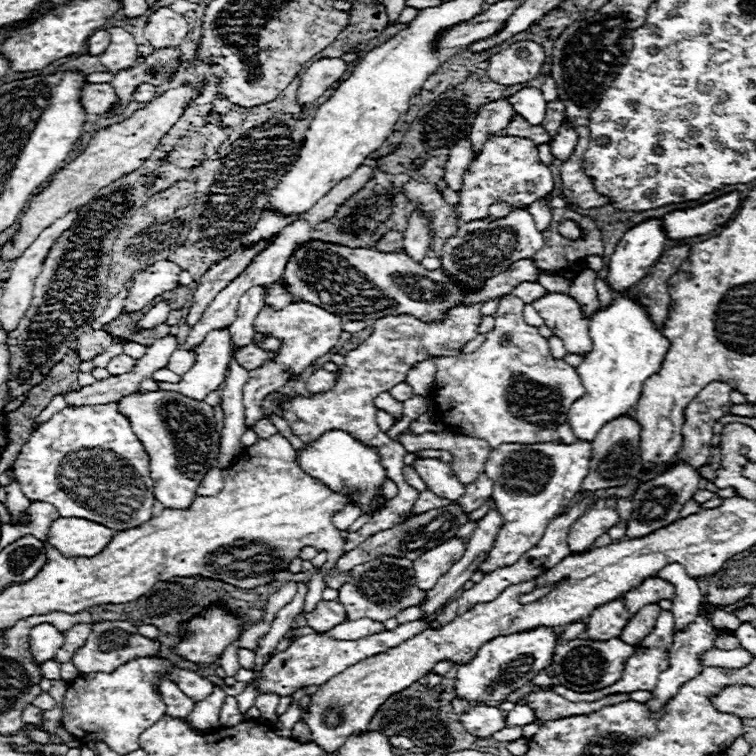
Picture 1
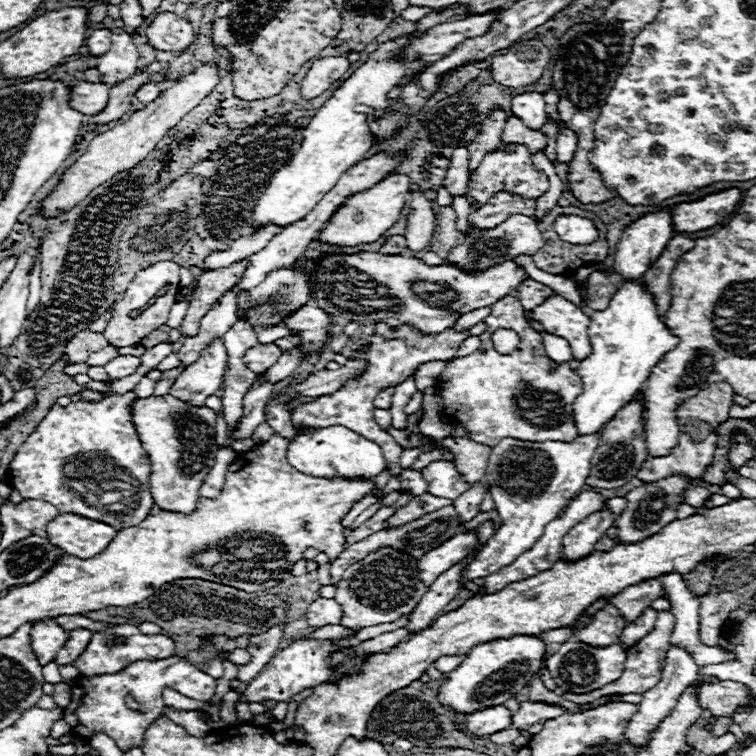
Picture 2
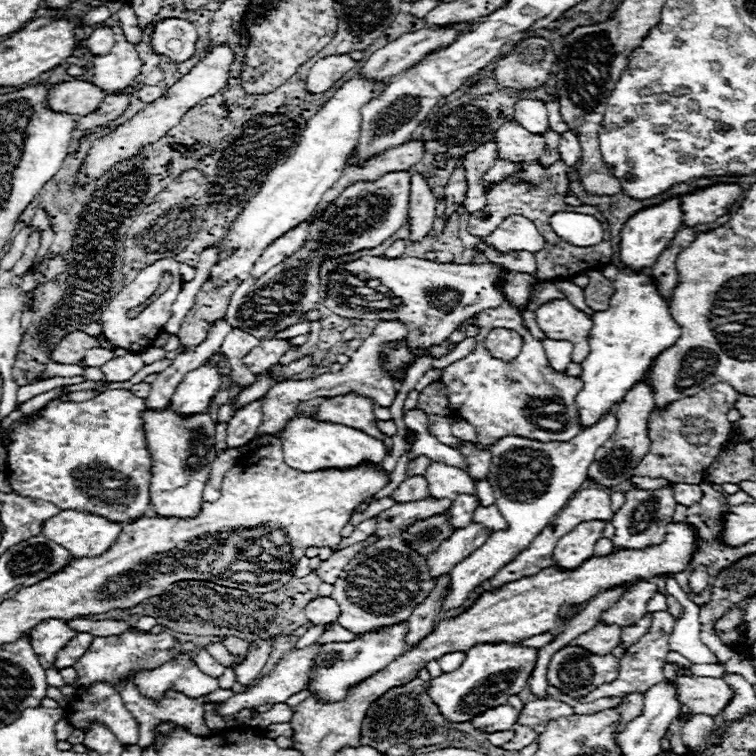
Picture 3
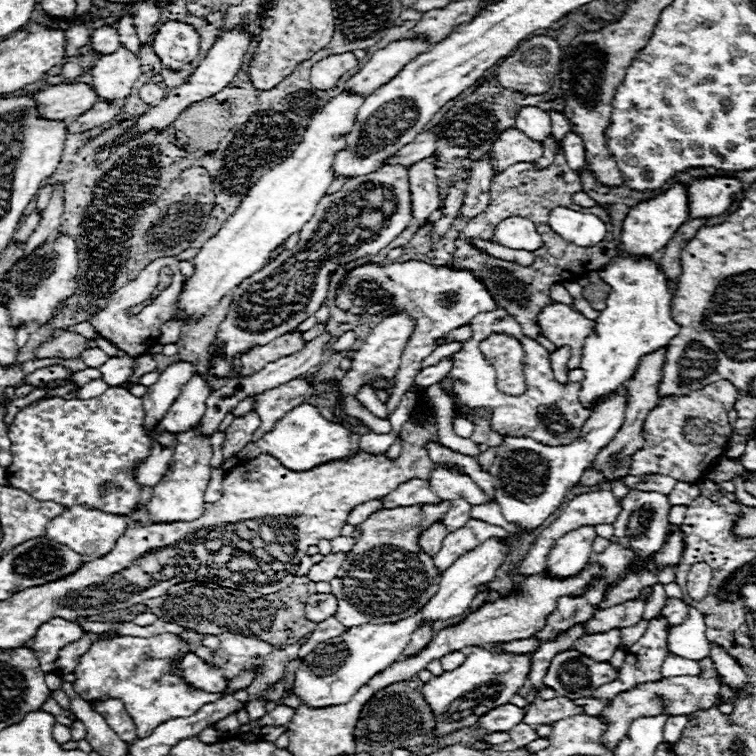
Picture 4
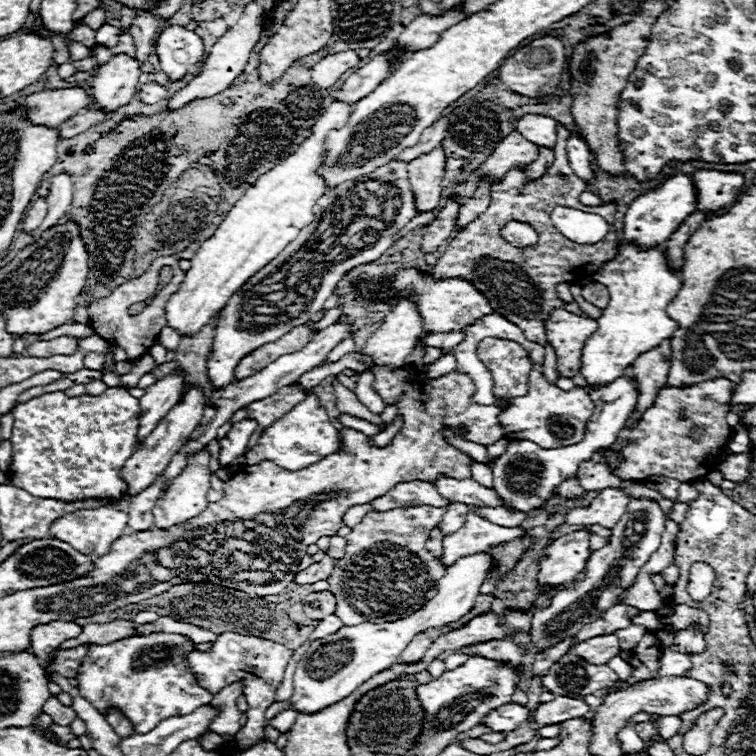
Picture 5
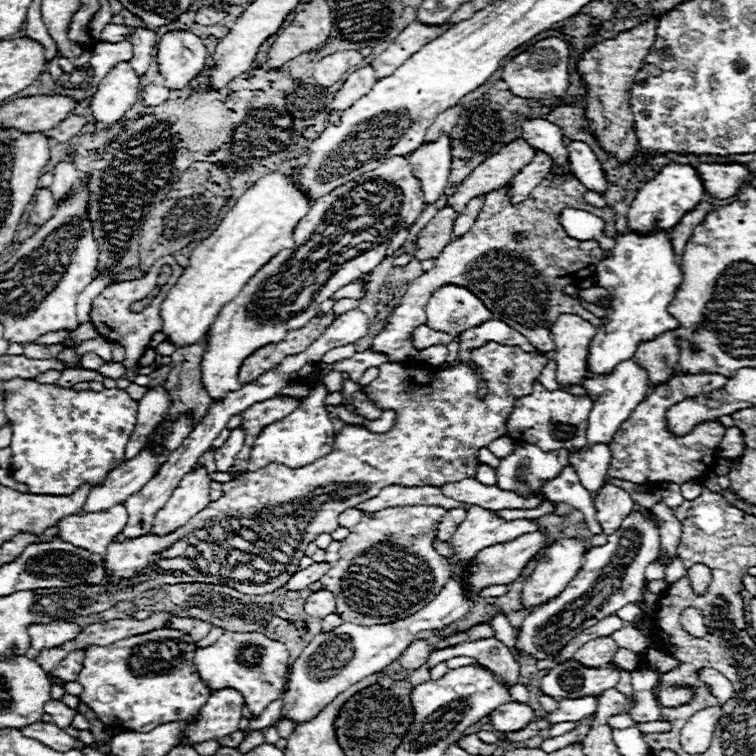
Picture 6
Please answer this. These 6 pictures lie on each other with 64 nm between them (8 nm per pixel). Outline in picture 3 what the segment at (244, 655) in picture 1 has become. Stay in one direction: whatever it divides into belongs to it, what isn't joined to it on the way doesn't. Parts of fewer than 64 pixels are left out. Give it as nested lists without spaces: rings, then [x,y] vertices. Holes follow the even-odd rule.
[[[218,642],[218,644],[208,644],[206,650],[208,650],[220,664],[224,664],[224,666],[231,666],[242,662],[240,657],[231,655],[220,642]]]

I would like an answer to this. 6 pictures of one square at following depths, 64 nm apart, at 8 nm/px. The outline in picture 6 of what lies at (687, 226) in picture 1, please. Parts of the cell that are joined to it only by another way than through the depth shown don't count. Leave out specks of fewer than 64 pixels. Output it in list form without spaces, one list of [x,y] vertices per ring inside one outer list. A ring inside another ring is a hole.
[[[700,164],[696,166],[706,194],[724,200],[738,194],[742,184],[748,180],[748,168],[742,164]]]

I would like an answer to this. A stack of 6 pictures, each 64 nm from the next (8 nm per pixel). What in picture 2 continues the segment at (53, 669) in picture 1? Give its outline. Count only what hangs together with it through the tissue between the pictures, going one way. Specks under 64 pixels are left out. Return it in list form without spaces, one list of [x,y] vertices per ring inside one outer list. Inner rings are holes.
[[[48,662],[46,666],[42,666],[42,674],[44,674],[46,682],[50,682],[50,684],[62,682],[62,676],[58,672],[58,664],[54,664],[54,662]]]

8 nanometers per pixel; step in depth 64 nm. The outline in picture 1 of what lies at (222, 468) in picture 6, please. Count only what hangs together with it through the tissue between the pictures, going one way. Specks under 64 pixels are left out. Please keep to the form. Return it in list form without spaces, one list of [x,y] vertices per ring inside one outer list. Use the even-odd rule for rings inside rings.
[[[292,302],[290,306],[284,306],[282,310],[264,306],[254,320],[254,330],[256,330],[256,334],[268,334],[272,338],[278,338],[282,342],[282,346],[278,350],[274,350],[276,356],[270,362],[260,366],[258,370],[250,370],[250,378],[244,386],[244,406],[246,406],[246,424],[248,426],[256,424],[262,418],[260,404],[270,392],[284,386],[288,380],[300,376],[314,360],[328,354],[336,346],[336,342],[342,334],[342,320],[336,314],[330,314],[310,302]]]

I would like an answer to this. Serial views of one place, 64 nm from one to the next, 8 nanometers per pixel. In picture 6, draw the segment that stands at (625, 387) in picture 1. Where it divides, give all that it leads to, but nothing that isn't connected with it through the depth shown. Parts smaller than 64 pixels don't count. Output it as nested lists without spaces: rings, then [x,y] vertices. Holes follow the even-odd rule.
[[[632,232],[614,238],[604,236],[600,238],[600,246],[606,252],[602,266],[608,270],[598,272],[596,284],[608,290],[610,304],[606,308],[606,316],[602,318],[598,334],[594,336],[594,342],[590,342],[592,376],[612,374],[620,362],[634,358],[642,342],[678,328],[678,320],[672,318],[666,308],[682,282],[682,272],[672,252],[668,232],[654,232],[644,238]]]

